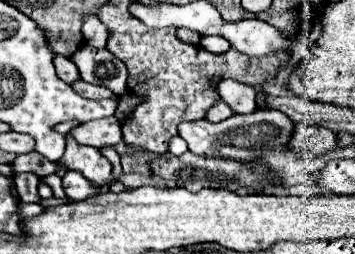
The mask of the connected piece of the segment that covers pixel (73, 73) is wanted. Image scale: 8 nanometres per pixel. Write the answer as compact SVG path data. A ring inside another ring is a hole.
M56 56L54 66L56 66L56 72L58 72L58 78L64 80L66 84L72 84L72 82L80 80L80 72L76 70L76 66L74 66L68 58L64 58L64 56Z

